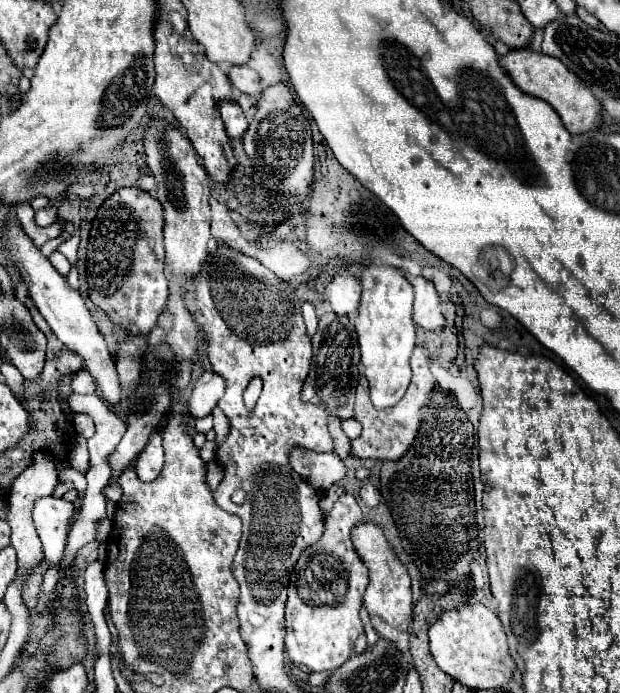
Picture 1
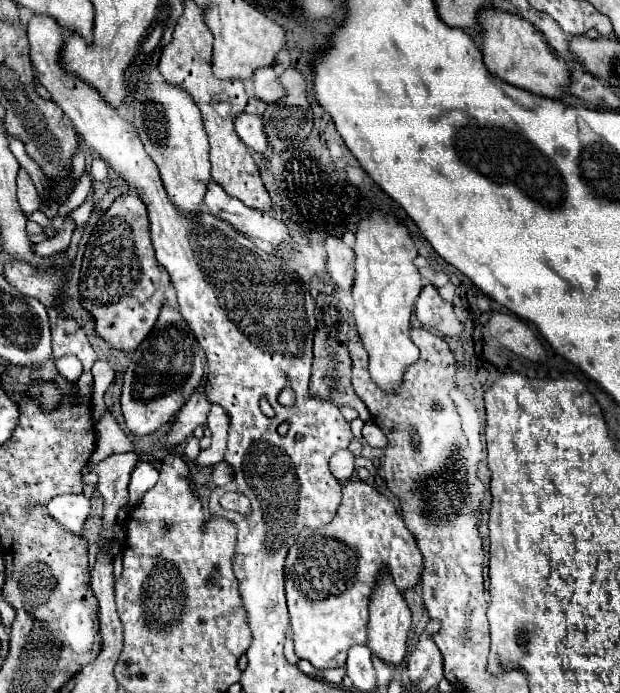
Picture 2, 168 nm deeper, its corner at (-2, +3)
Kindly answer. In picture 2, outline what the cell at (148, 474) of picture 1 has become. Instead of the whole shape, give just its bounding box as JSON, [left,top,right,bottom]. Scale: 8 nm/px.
[129,462,159,506]

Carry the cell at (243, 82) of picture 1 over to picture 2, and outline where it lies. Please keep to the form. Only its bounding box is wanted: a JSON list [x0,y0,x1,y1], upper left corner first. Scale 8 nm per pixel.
[251,68,287,104]

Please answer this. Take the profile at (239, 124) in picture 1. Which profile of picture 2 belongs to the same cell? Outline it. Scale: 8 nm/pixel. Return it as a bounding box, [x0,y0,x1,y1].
[235,114,269,154]

